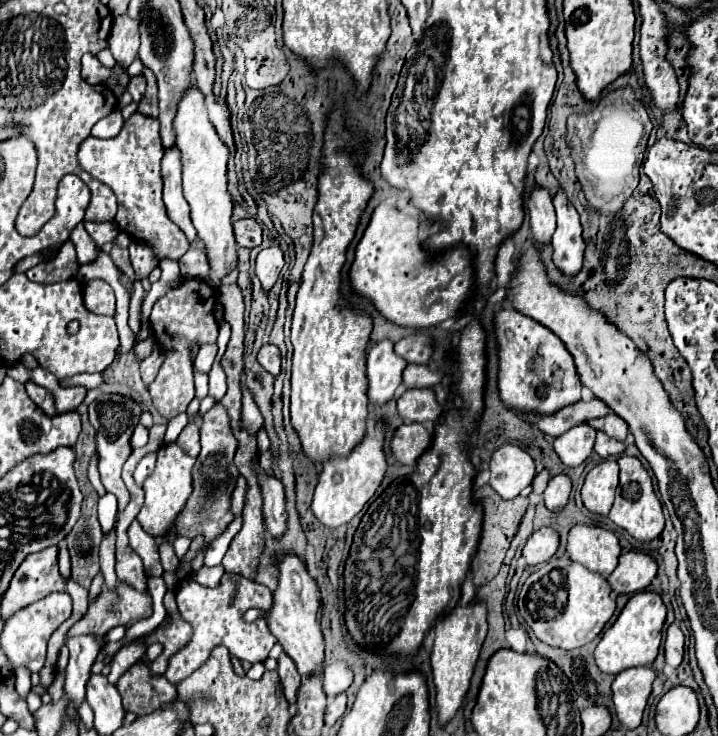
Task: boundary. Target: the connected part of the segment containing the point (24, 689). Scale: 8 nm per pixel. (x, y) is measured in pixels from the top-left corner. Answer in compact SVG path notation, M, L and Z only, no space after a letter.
M20 666L16 670L16 690L22 698L26 698L26 694L30 692L32 684L30 684L30 670L26 666Z

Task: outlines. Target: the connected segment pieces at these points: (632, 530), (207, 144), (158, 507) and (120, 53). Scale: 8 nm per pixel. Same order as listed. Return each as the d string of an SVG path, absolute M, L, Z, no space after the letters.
M620 456L618 466L620 466L620 484L616 488L616 500L608 518L616 526L624 528L636 540L646 542L646 540L660 536L660 532L664 530L664 514L662 514L662 504L654 494L652 478L648 476L640 460L634 456Z
M196 86L188 88L184 98L180 100L176 120L174 120L174 130L176 130L176 144L184 164L184 172L182 172L184 198L190 204L190 218L194 228L198 230L198 240L204 242L208 264L210 264L210 272L204 278L204 282L208 282L208 286L212 288L218 288L220 280L232 268L238 266L238 248L236 248L234 230L232 230L234 204L228 194L228 178L226 178L228 152L208 120L208 108L206 108L204 96Z
M162 444L160 446L156 468L146 478L146 482L142 484L146 500L144 500L144 506L142 506L140 514L138 514L140 526L150 536L154 536L154 538L162 536L174 524L174 518L184 508L184 502L188 500L188 496L192 492L192 476L190 476L192 466L194 466L194 458L184 454L184 450L180 450L180 446L176 446L176 444Z
M128 14L116 16L108 42L110 42L110 52L114 54L116 62L126 70L138 56L140 32L138 32L136 20L130 18Z

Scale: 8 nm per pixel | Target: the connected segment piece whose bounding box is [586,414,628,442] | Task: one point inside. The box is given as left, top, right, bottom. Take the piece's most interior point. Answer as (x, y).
(615, 427)

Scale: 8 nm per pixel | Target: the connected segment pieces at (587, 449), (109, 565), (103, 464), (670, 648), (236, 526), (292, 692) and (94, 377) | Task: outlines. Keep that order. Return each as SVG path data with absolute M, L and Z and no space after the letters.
M580 424L558 436L554 442L554 450L566 466L580 466L592 454L594 440L596 430L586 424Z
M114 530L110 532L110 536L106 536L106 548L100 548L100 566L102 566L102 574L106 580L106 586L112 588L116 584L116 572L114 572Z
M102 394L98 396L90 406L88 406L88 416L90 416L90 424L96 428L96 452L98 452L98 472L102 478L102 484L106 488L106 492L114 494L118 498L118 512L122 512L130 500L130 492L126 490L124 482L122 482L122 466L126 462L126 458L132 452L130 446L130 436L132 430L140 424L140 416L142 416L142 406L138 402L134 402L128 396L120 396L120 394Z
M672 624L666 632L664 654L666 654L666 664L672 668L678 668L684 660L684 634L676 624Z
M242 516L234 518L218 538L208 547L204 555L204 565L212 567L221 564L221 561L228 550L231 540L240 531L243 524Z
M286 654L280 656L278 660L278 674L280 674L280 680L282 680L282 688L284 688L284 696L290 704L290 710L292 714L296 712L296 694L298 694L298 688L300 688L300 674L292 662L292 658L288 658Z
M76 374L76 376L60 380L60 386L88 386L88 388L96 388L100 384L102 384L102 374Z

